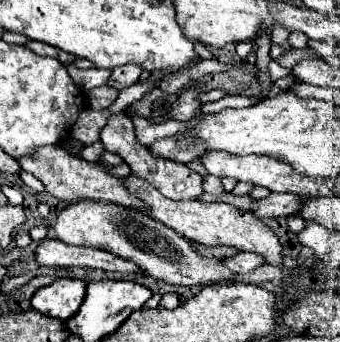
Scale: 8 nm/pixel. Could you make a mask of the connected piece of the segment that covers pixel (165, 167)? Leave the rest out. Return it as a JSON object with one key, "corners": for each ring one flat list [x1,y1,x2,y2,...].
{"corners":[[123,111,109,115,107,125,101,129,101,143,105,145,107,151,121,155,137,177,149,181,157,191,161,191,161,195,165,195,165,197,169,197,173,201,197,201,205,193,203,191,203,177,201,175,191,171,187,165,173,163,171,159,163,159,163,157,153,157,147,151,145,145,137,143,133,123,131,123,131,119]]}

